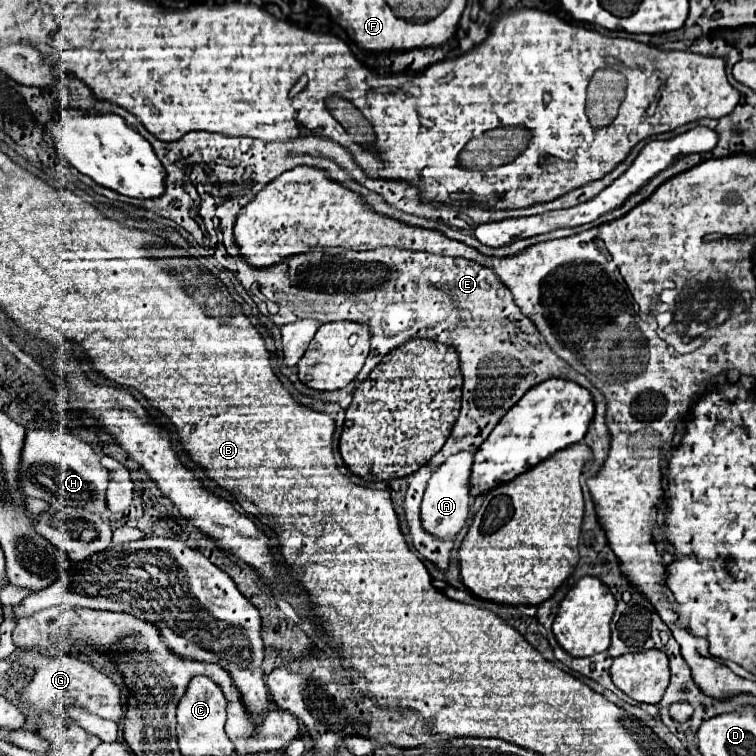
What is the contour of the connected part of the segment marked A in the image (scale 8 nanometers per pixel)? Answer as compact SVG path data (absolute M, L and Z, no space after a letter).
M456 453L446 463L442 463L430 477L428 487L424 491L422 499L422 527L426 533L438 537L438 539L452 539L456 537L462 527L466 525L468 513L470 513L470 495L468 495L468 479L470 479L470 465L472 465L474 453Z

